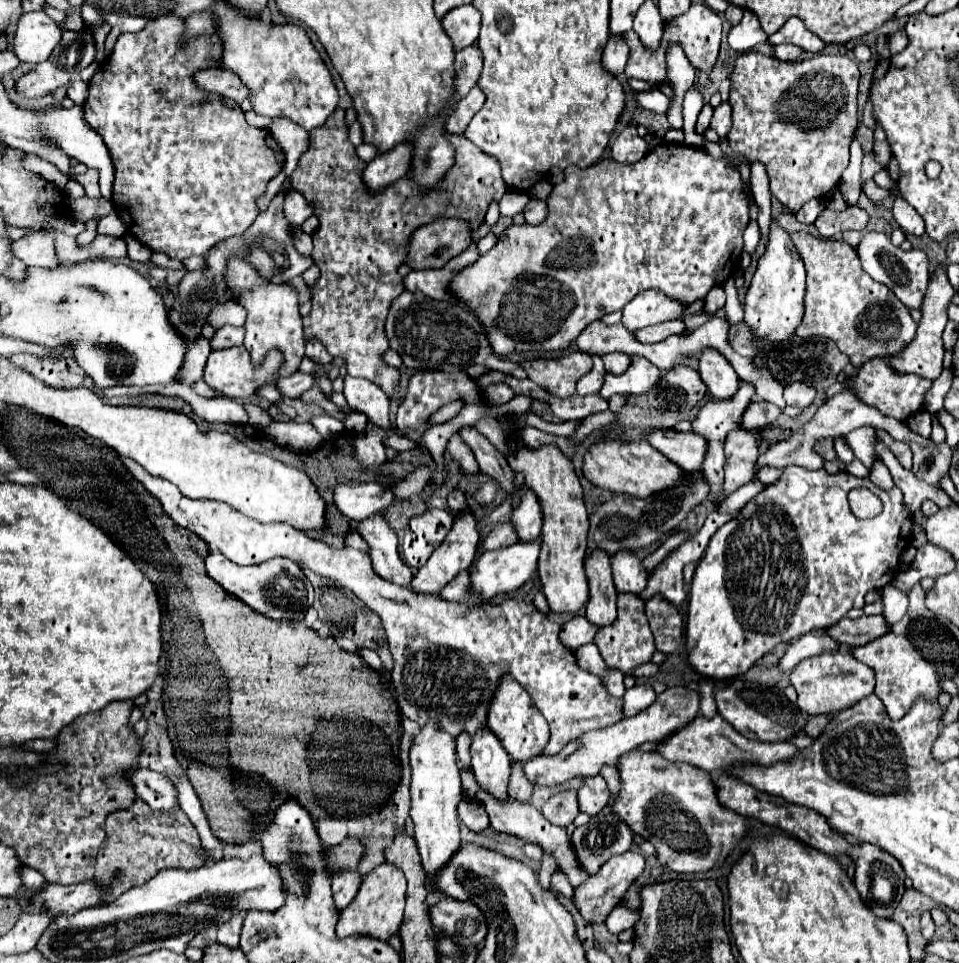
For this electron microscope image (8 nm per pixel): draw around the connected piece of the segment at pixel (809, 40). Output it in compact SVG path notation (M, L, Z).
M789 18L779 32L769 36L769 42L775 46L777 44L795 44L795 46L803 48L805 52L821 52L825 48L825 44L819 40L819 36L809 32L799 18Z

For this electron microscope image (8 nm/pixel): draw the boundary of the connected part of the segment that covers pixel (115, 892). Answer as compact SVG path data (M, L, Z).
M137 798L131 808L111 812L107 816L107 838L95 860L93 880L107 890L107 898L101 898L99 906L103 906L103 902L113 902L131 886L147 882L163 868L201 868L207 864L207 858L199 858L195 846L201 846L197 828L181 808L175 810L175 814L157 812Z

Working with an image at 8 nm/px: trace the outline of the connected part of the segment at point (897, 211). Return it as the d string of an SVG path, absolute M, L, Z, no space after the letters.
M895 198L893 202L893 218L897 222L897 226L911 234L911 236L921 236L923 230L925 230L925 224L923 224L923 218L915 212L915 208L907 202L903 202L903 198Z

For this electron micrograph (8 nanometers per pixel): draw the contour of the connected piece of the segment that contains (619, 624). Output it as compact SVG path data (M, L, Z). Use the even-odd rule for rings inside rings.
M619 594L617 598L617 610L619 610L619 616L617 620L611 624L611 626L605 626L605 628L599 628L597 636L595 636L595 644L605 660L607 666L613 666L617 670L621 670L623 674L631 674L631 670L635 666L641 666L641 664L647 664L655 652L655 646L653 646L653 634L649 630L649 624L647 624L647 618L645 618L645 608L643 608L643 600L635 594Z

